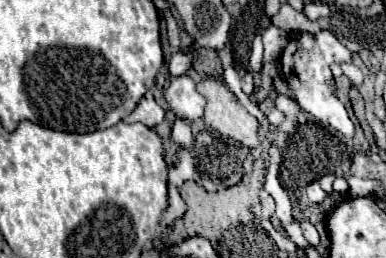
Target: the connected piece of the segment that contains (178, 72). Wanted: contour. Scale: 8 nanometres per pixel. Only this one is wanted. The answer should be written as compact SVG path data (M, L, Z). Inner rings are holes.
M172 54L172 60L170 60L170 74L172 76L182 76L190 66L192 66L192 58L188 58L188 54Z

